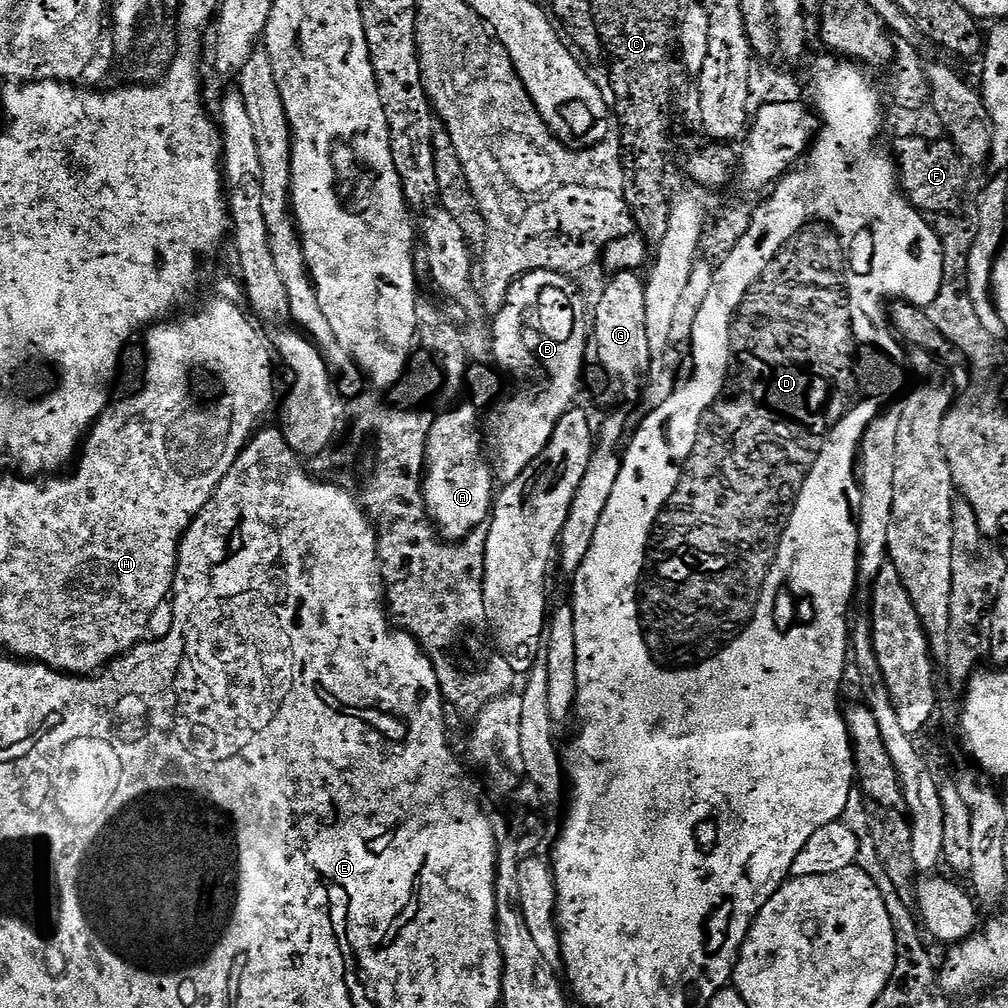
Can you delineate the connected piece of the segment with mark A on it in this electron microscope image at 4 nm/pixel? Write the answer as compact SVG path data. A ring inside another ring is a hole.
M464 404L461 408L456 408L453 412L444 412L438 415L432 421L432 428L428 432L428 463L426 465L426 477L424 480L424 501L428 507L428 514L437 524L438 531L443 539L449 542L463 542L467 540L470 533L483 529L489 523L490 517L493 515L494 503L492 499L496 496L497 477L494 475L493 465L488 465L488 456L484 453L484 436L479 432L480 428L480 412L472 404Z

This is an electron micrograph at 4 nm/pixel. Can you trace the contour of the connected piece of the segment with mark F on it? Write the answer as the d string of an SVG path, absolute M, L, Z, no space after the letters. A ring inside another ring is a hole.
M904 134L895 152L895 162L904 196L916 209L925 214L940 214L944 208L956 204L960 191L966 186L964 180L965 161L948 138L924 141Z

